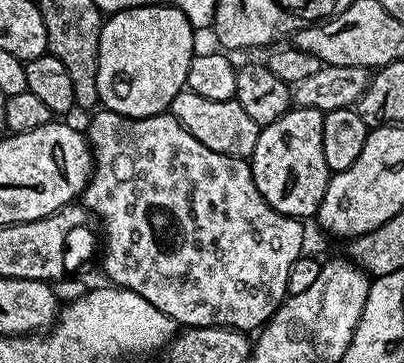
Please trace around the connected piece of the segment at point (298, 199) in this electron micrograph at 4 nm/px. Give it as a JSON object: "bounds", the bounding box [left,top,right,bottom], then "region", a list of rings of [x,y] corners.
{"bounds":[251,106,329,220],"region":[[[300,106],[282,114],[273,124],[262,127],[259,131],[257,148],[251,153],[251,175],[257,184],[257,192],[278,214],[300,220],[314,219],[319,212],[319,205],[325,196],[329,171],[325,164],[325,152],[321,148],[321,128],[323,127],[324,111]]]}

